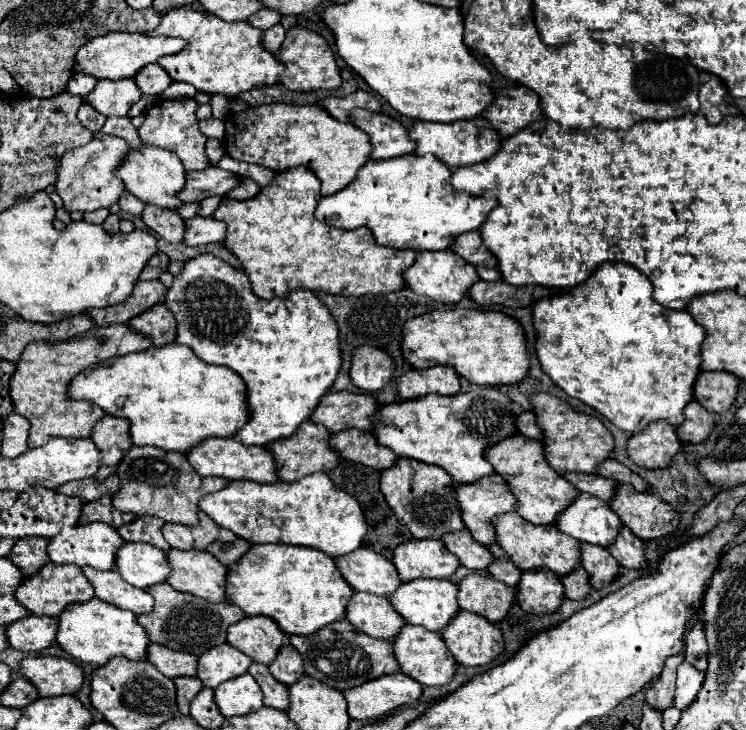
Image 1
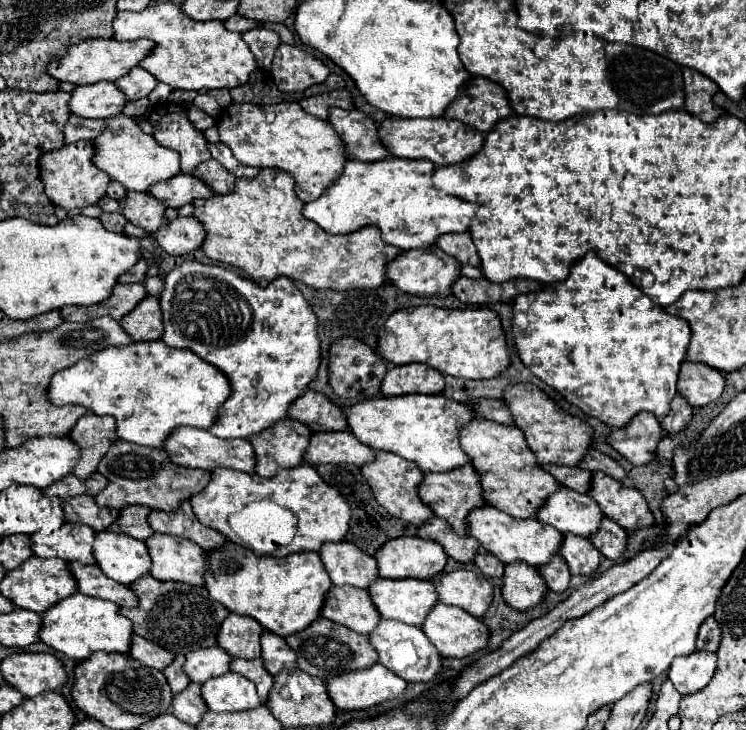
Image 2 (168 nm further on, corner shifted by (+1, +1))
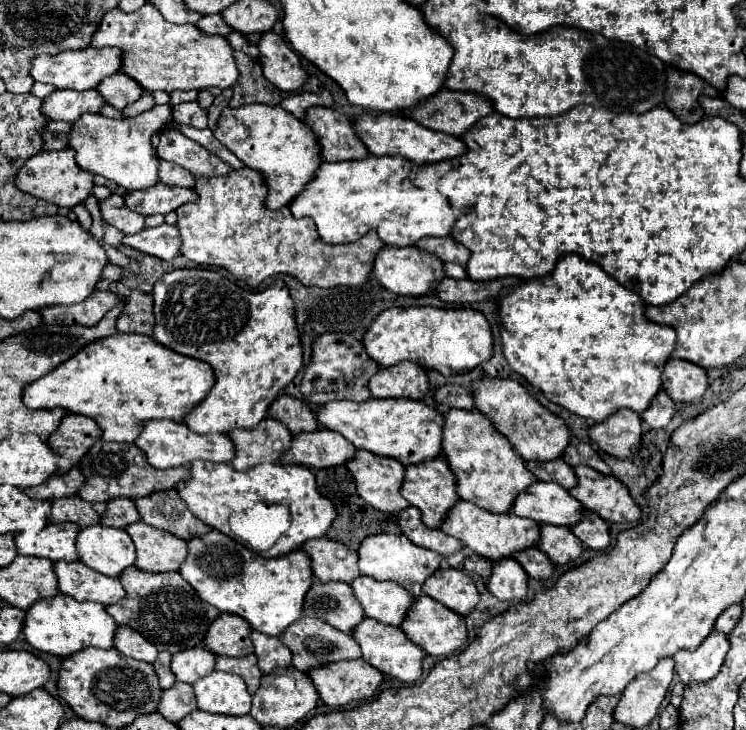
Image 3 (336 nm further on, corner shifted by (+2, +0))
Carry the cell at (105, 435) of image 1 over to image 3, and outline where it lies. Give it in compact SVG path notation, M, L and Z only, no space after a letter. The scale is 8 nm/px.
M70 413L62 419L58 429L54 433L50 433L48 445L58 457L78 463L82 459L82 455L98 439L102 439L102 431L92 419Z

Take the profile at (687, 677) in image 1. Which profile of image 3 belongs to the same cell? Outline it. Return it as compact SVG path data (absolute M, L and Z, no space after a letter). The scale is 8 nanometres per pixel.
M712 631L702 645L698 645L698 651L678 651L678 655L674 655L678 679L682 683L712 679L720 671L728 647L728 637Z

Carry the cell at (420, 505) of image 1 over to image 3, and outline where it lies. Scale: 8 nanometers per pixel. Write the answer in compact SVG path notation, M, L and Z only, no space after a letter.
M356 449L354 455L346 461L346 467L348 467L348 471L350 471L352 477L354 477L356 493L358 493L366 503L370 503L374 509L396 515L398 511L402 511L402 509L408 507L408 501L400 495L400 487L402 487L402 481L404 481L404 465L398 463L396 459L380 457L380 455L374 455L374 453L370 453L370 451Z

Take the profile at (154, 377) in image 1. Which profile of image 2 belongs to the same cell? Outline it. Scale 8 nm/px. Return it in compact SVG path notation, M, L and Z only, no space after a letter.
M161 340L131 342L129 346L121 348L109 346L91 354L91 358L85 358L83 362L71 366L71 370L61 370L51 378L49 384L49 398L55 406L79 404L95 412L97 416L113 416L117 420L117 436L121 440L151 448L161 448L171 436L171 432L175 432L181 426L193 426L203 430L211 428L217 422L219 408L229 398L229 394L229 380L219 368L201 360L191 350L171 348Z

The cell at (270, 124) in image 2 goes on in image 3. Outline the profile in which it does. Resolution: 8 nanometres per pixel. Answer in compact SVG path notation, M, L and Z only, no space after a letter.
M242 105L236 109L226 107L218 117L214 137L226 145L246 167L262 173L268 187L266 207L270 209L288 205L314 177L322 163L318 141L310 133L310 127L306 127L302 121L278 105Z

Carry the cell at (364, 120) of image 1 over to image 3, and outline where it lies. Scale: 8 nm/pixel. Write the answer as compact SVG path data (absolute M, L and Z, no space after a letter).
M310 107L304 123L318 139L322 161L364 159L368 155L364 143L354 133L352 121L346 115L328 107Z

